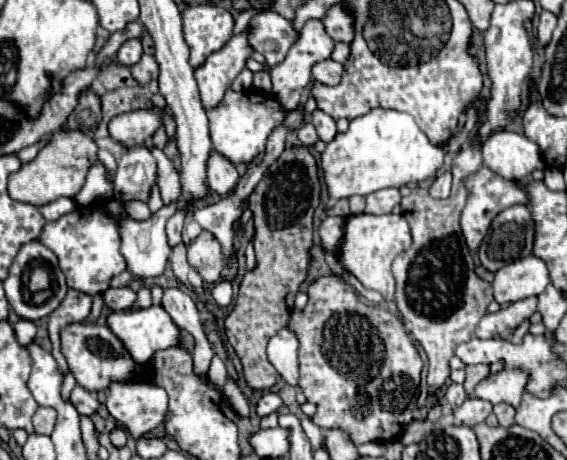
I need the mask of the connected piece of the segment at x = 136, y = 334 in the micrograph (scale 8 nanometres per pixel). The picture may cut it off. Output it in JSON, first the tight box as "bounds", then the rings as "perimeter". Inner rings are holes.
{"bounds":[107,286,179,364],"perimeter":[[[151,286],[151,294],[153,294],[151,308],[139,310],[137,312],[137,320],[131,320],[131,314],[135,314],[135,312],[129,312],[129,320],[123,320],[123,312],[111,312],[109,318],[107,318],[107,326],[125,344],[125,348],[129,348],[129,352],[131,352],[131,356],[133,356],[133,360],[137,364],[147,364],[155,350],[179,344],[179,330],[177,330],[175,322],[167,316],[167,312],[161,308],[163,288],[161,286]]]}

